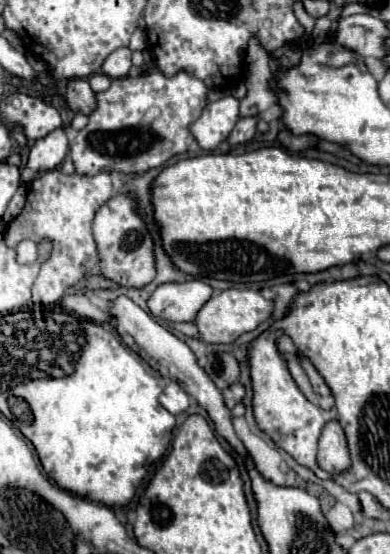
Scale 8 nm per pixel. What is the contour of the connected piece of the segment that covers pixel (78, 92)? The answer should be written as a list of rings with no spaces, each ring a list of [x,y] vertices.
[[[73,78],[67,82],[67,90],[65,90],[65,98],[71,110],[89,114],[95,106],[95,94],[89,86],[89,82],[85,78]]]

